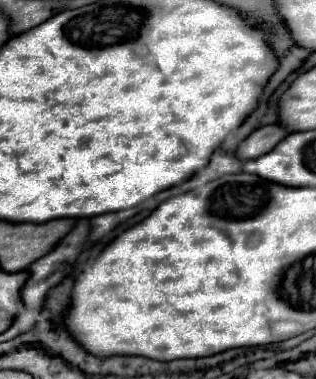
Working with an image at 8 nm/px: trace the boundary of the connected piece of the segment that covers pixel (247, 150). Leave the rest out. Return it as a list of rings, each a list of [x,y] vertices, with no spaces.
[[[273,124],[273,126],[263,126],[259,130],[255,130],[253,134],[249,134],[239,146],[235,156],[245,162],[245,160],[253,160],[259,158],[267,152],[271,152],[271,148],[275,148],[275,144],[279,144],[279,140],[283,140],[283,136],[287,136],[287,130]]]

